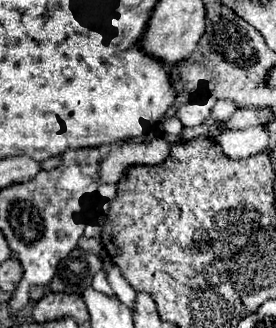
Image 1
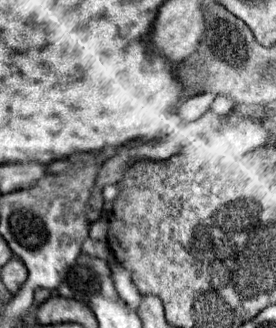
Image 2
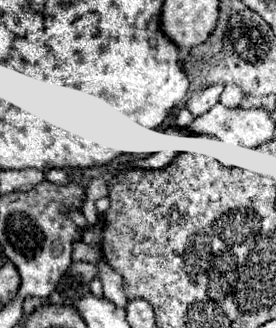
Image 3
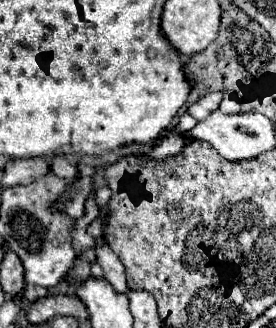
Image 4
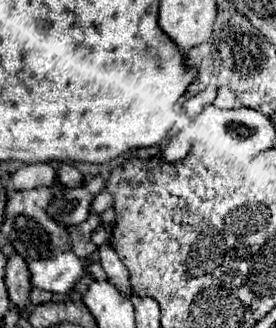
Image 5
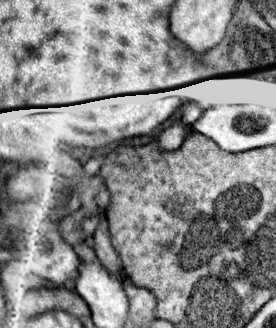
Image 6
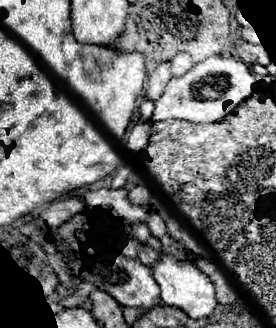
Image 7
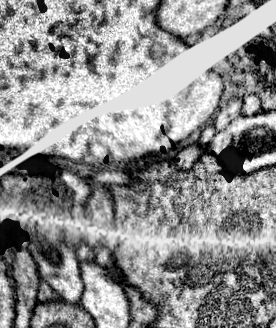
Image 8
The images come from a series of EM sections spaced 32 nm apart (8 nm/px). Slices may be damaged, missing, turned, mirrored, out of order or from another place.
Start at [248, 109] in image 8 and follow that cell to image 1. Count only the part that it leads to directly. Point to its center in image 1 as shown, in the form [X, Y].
[223, 110]

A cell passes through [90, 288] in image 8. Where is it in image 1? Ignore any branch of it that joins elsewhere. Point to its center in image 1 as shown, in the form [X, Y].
[112, 321]

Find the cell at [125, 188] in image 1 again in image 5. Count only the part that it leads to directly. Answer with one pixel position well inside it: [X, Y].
[216, 240]

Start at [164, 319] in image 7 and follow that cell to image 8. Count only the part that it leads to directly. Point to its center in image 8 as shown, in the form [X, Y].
[46, 316]

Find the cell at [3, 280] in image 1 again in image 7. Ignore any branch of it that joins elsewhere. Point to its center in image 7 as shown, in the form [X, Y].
[107, 309]

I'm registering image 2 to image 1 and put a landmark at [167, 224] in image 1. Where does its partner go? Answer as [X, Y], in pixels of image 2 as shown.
[168, 221]

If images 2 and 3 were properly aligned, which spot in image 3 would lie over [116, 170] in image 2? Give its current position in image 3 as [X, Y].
[107, 183]

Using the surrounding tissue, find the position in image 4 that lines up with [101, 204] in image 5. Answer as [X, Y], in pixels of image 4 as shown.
[97, 197]

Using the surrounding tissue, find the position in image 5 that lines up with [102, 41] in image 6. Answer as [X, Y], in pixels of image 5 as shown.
[96, 55]

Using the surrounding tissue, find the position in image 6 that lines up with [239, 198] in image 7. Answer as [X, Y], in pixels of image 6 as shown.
[217, 224]

